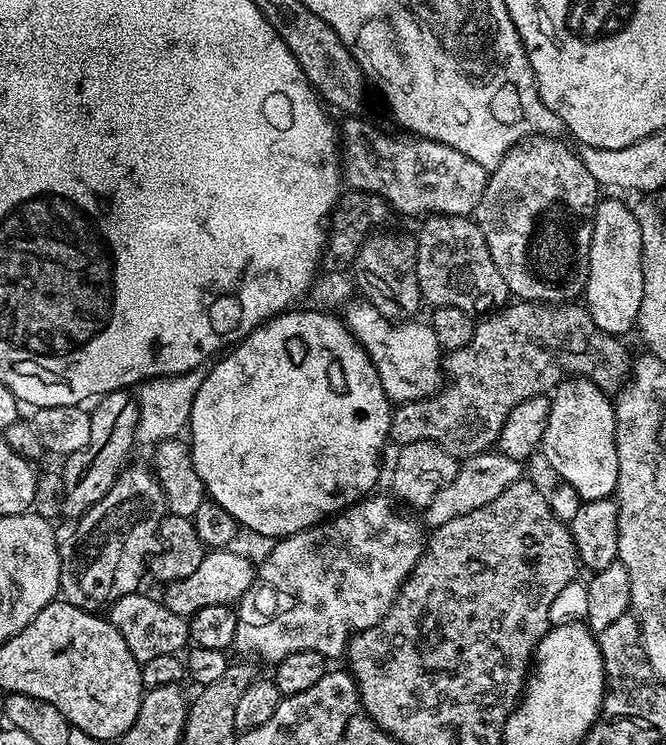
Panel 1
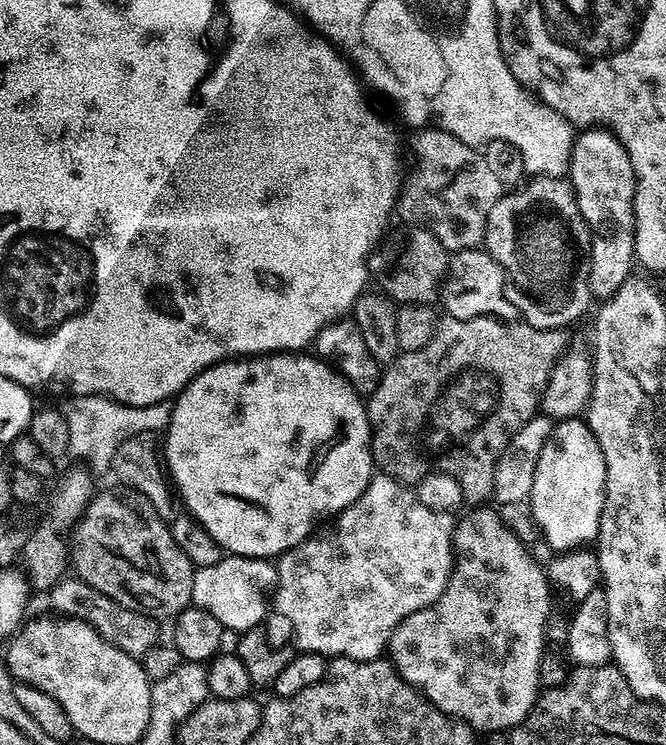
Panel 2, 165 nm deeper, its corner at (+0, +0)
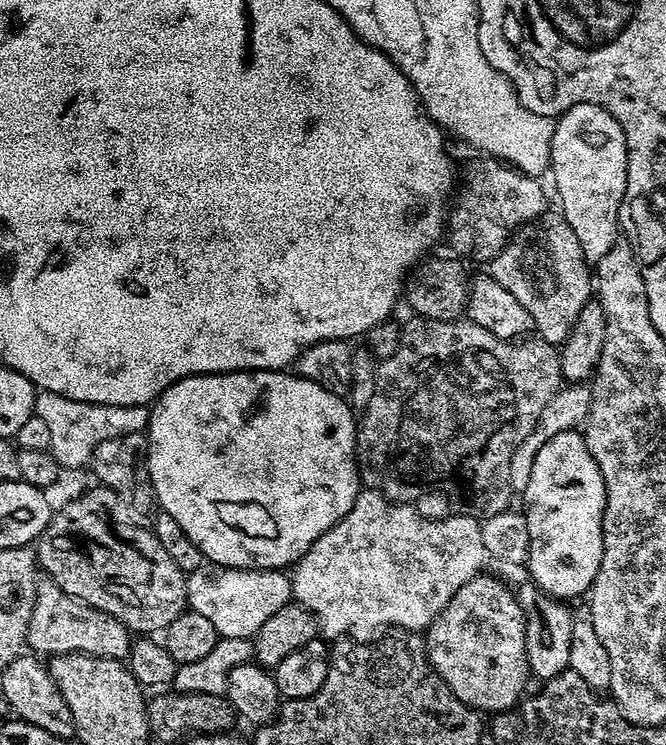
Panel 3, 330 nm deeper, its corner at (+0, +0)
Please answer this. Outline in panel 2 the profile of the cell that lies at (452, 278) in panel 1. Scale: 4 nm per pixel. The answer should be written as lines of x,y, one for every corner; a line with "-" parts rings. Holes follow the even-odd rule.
483,247
467,248
461,252
453,252
448,257
448,269
444,275
444,283
440,286
439,303
444,303
444,308
453,320
473,320
479,316
491,316
505,322
511,321
517,315
514,307
504,295
504,272
498,262

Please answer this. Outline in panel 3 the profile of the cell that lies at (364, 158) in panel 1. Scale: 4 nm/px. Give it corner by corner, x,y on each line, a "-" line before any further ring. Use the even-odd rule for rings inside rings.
484,158
481,164
472,164
462,172
462,183
455,193
446,221
446,241
457,252
453,253
460,258
469,256
472,260
491,262
508,245
517,230
541,219
545,215
544,207
548,200
544,197
543,186
536,180
539,179
535,175
519,171
496,158

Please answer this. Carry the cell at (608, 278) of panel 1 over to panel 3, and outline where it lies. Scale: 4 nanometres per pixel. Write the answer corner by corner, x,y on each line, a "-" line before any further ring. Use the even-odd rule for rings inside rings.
574,106
555,121
555,126
550,177
556,183
556,196
560,199
561,208
559,211
570,230
574,230
578,246
582,246
582,254
589,265
595,266
602,258
606,258
606,254
610,254
621,235
620,204
624,200
628,177
628,143
622,134
622,126
618,126
618,122
602,106

